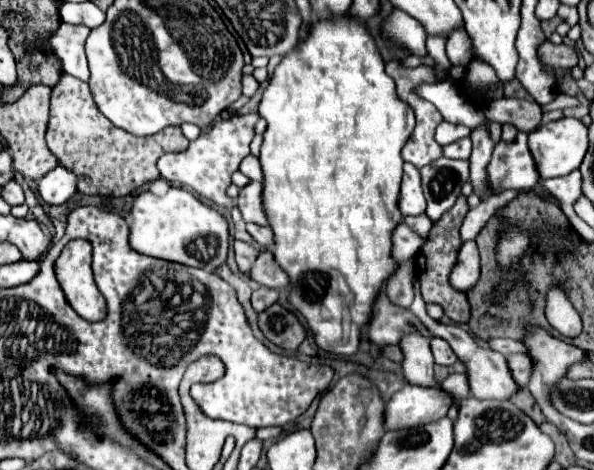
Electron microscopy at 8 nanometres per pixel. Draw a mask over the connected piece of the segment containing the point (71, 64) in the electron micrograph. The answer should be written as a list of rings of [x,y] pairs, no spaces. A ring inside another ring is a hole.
[[[62,22],[58,31],[50,37],[50,47],[62,61],[62,71],[82,81],[90,79],[90,71],[84,55],[84,41],[89,33],[90,29],[86,26]]]

